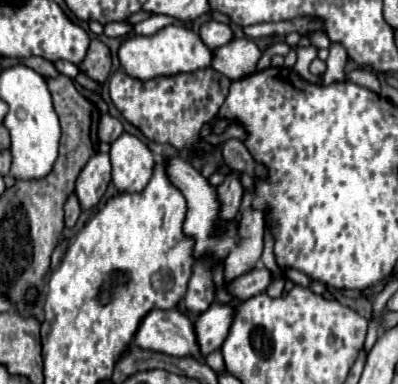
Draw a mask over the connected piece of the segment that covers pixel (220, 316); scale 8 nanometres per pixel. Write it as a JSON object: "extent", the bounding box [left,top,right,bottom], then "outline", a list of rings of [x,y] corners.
{"extent":[193,302,233,358],"outline":[[[213,302],[203,314],[199,314],[199,318],[193,320],[199,352],[203,358],[221,348],[223,340],[227,338],[231,320],[233,320],[233,308],[221,306],[217,302]]]}

